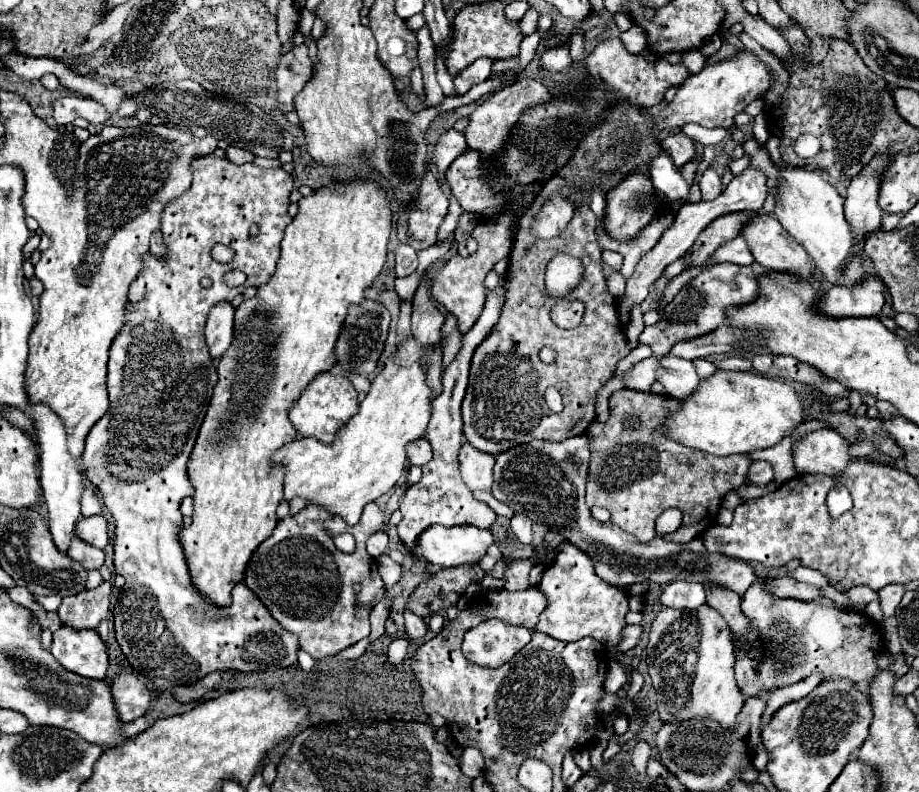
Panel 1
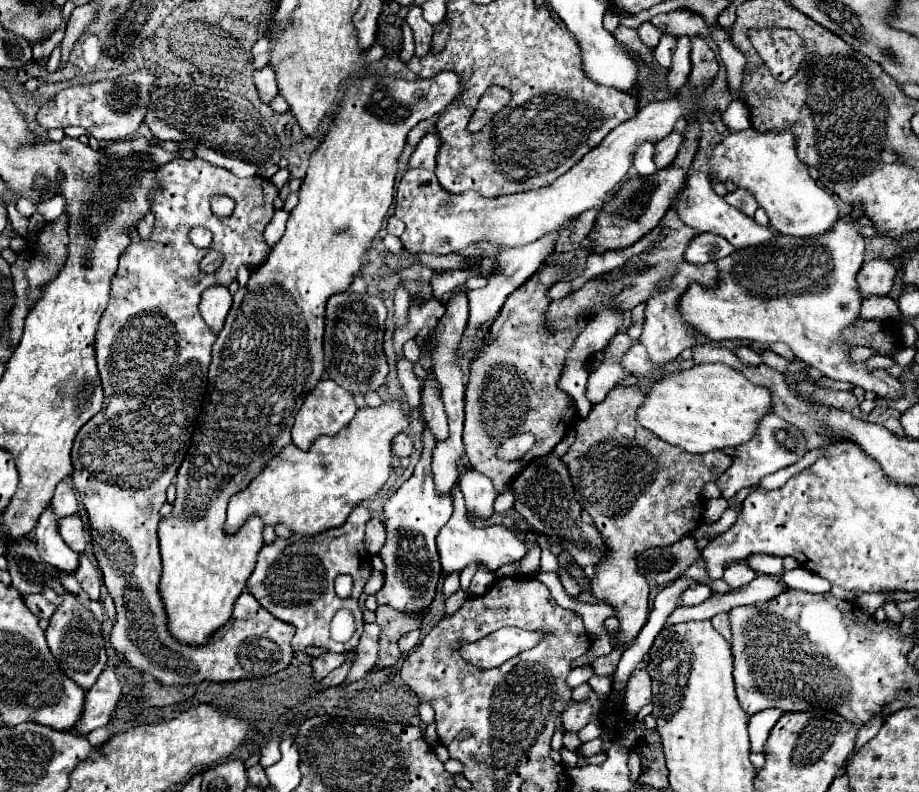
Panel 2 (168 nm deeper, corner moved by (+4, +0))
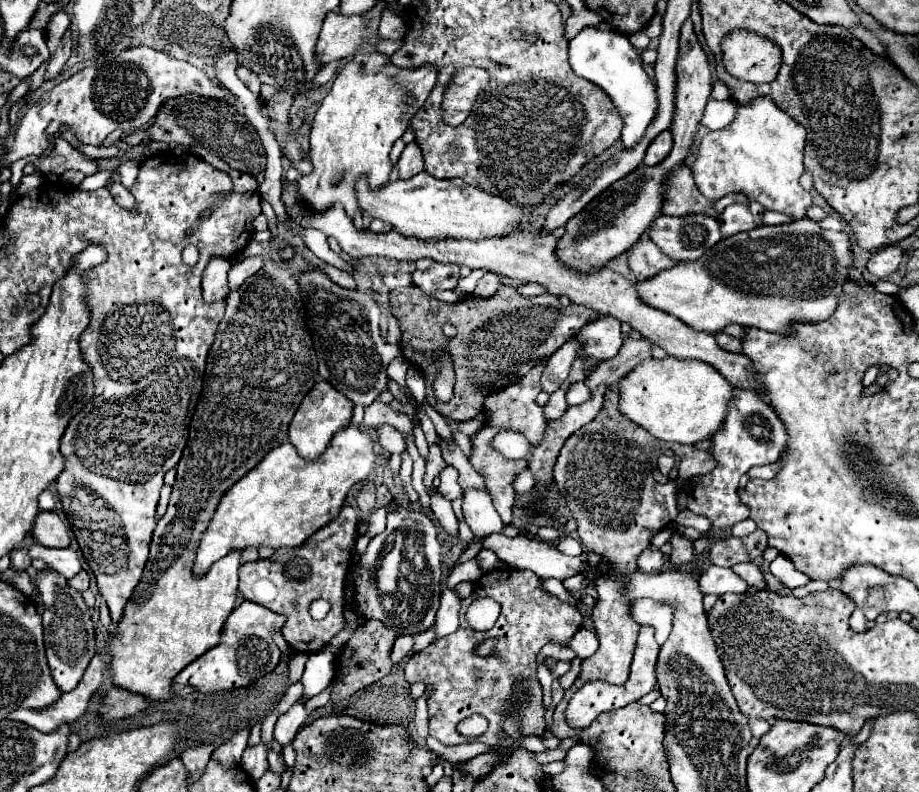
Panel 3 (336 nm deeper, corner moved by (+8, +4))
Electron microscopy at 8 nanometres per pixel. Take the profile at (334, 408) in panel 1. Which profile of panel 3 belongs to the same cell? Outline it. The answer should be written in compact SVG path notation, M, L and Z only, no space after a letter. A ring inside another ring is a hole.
M321 381L309 391L305 401L299 405L299 409L289 425L289 441L303 459L311 461L327 449L327 445L331 443L331 439L337 431L345 429L351 423L351 415L353 415L353 403L343 393L333 389L327 381Z

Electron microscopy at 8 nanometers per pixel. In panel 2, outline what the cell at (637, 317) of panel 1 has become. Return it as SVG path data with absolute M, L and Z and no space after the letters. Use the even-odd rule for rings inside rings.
M621 331L603 349L603 361L595 371L589 373L587 381L587 397L593 405L601 403L613 387L617 387L623 379L629 377L627 369L621 365L621 357L627 353L631 345L633 339L625 331Z

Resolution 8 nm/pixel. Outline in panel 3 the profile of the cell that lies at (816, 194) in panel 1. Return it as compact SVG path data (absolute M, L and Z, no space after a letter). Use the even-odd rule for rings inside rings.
M755 97L747 101L747 105L737 105L737 115L725 131L709 131L699 145L699 155L691 165L695 185L699 191L715 203L727 193L739 191L749 197L749 201L761 203L769 211L779 211L791 215L795 221L803 219L807 207L811 207L811 195L803 191L799 185L799 177L803 175L803 149L805 149L805 129L803 125L795 123L787 113L779 111L771 97Z

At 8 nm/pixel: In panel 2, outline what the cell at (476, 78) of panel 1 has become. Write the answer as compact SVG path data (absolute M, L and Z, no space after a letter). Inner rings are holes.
M443 71L431 79L419 79L419 81L403 81L403 79L393 79L393 77L363 77L359 81L355 81L353 85L347 87L345 97L341 101L341 107L329 127L329 131L325 133L323 145L311 155L309 159L309 171L307 177L303 179L303 185L299 189L299 203L297 207L291 211L291 217L287 221L287 229L285 235L279 239L279 243L273 245L273 251L269 253L267 261L255 269L249 277L247 287L239 289L233 295L233 305L231 311L227 315L225 327L223 331L217 335L217 341L213 345L213 361L209 367L209 389L207 389L207 399L205 399L205 411L201 411L195 433L193 433L193 441L191 447L187 451L187 457L183 461L183 465L177 471L175 477L175 487L177 487L177 501L173 505L173 511L169 517L165 517L159 523L159 545L161 545L161 559L163 559L163 577L161 577L161 597L165 601L165 611L169 617L169 629L171 633L189 645L203 645L207 643L209 635L219 629L221 625L225 625L231 617L233 611L233 603L239 597L239 593L245 589L245 583L249 579L249 575L253 573L255 561L257 561L257 553L263 547L263 519L261 517L249 517L249 521L245 525L241 525L241 529L237 533L225 533L223 525L225 525L225 509L227 509L227 501L231 495L243 491L251 479L255 475L259 475L263 471L263 467L269 463L269 459L279 453L285 445L291 443L291 427L295 421L297 411L301 409L305 397L311 393L311 389L317 385L317 381L321 379L325 367L323 367L323 333L325 333L325 307L327 307L327 299L335 293L343 293L349 289L353 277L363 269L363 261L367 251L373 247L373 239L377 237L377 233L381 231L383 223L387 221L387 209L393 203L393 185L395 185L395 173L397 173L397 157L403 151L407 133L423 119L429 119L431 115L443 111L455 97L457 93L461 93L461 77L455 71Z

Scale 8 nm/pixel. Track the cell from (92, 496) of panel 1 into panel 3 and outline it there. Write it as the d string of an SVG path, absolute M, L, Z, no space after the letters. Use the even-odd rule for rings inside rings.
M45 489L39 495L39 509L41 511L53 511L55 509L55 501L57 501L57 493L53 489Z

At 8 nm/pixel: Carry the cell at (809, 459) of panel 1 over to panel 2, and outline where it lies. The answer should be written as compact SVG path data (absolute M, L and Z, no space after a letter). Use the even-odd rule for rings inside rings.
M769 413L761 419L759 433L747 445L737 447L737 455L733 457L733 465L717 481L721 495L725 499L731 499L743 487L755 487L755 485L759 485L759 481L765 475L797 463L805 453L807 453L807 441L803 437L803 431L795 429L795 425L783 421L781 417L775 417L775 413Z

